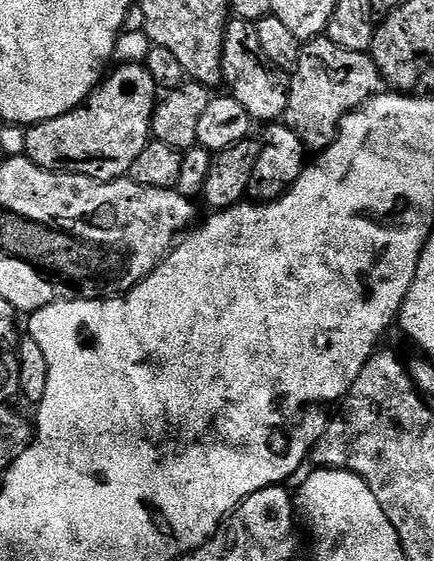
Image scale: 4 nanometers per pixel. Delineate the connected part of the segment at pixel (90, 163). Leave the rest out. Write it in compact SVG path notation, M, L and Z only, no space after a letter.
M122 63L116 67L118 68L116 68L114 72L111 70L109 74L99 82L96 90L86 98L86 102L81 103L74 111L69 111L60 117L49 119L43 123L33 124L26 132L25 158L30 159L35 165L44 168L46 171L65 171L67 175L86 175L89 179L109 181L111 179L120 179L129 176L130 170L132 169L132 161L136 161L136 157L140 157L140 153L144 153L146 144L151 142L151 119L154 115L155 106L159 102L160 92L156 81L152 81L152 73L148 73L148 69L143 64Z

